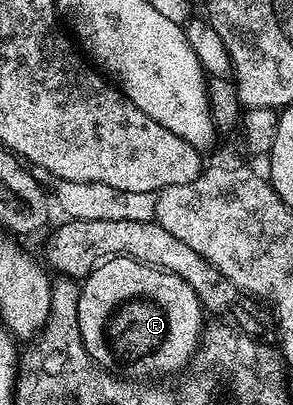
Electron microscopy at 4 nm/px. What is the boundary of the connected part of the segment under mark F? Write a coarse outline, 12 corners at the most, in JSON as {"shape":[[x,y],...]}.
{"shape":[[111,258],[80,283],[102,370],[180,375],[207,314],[187,280]]}

